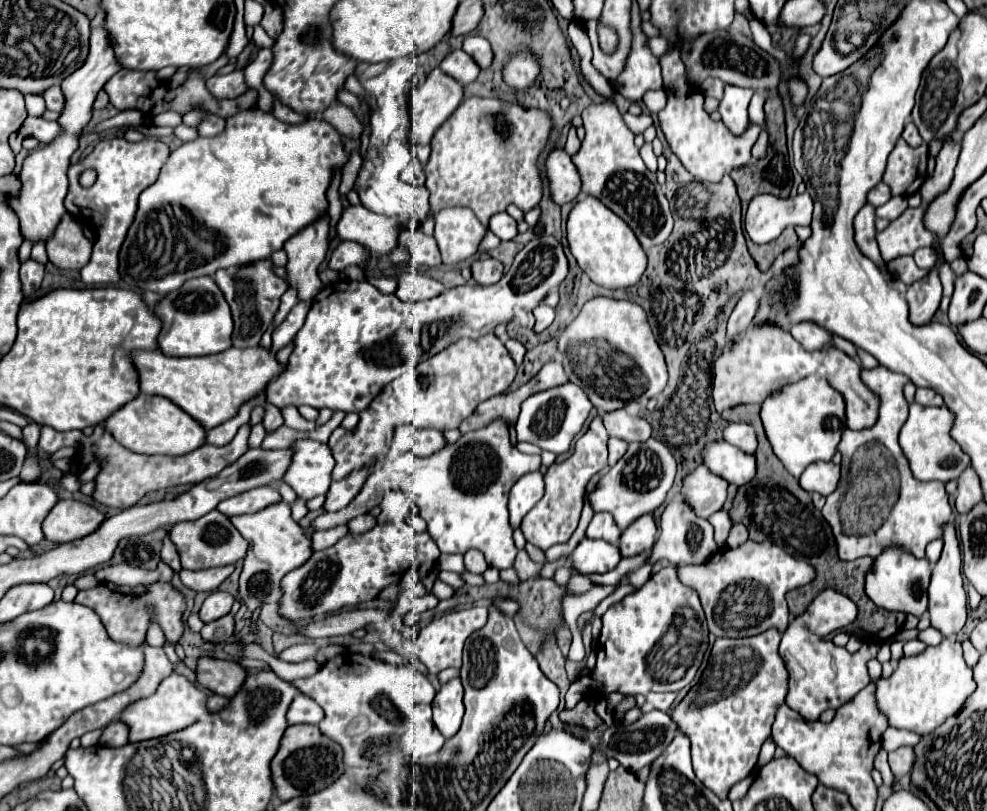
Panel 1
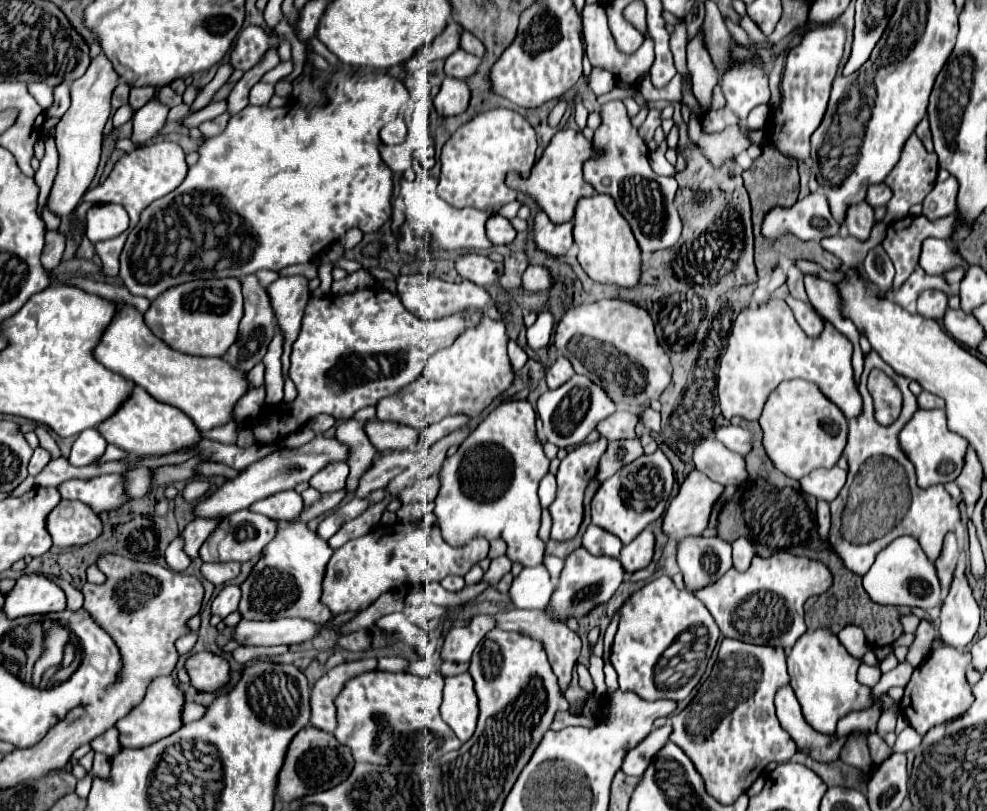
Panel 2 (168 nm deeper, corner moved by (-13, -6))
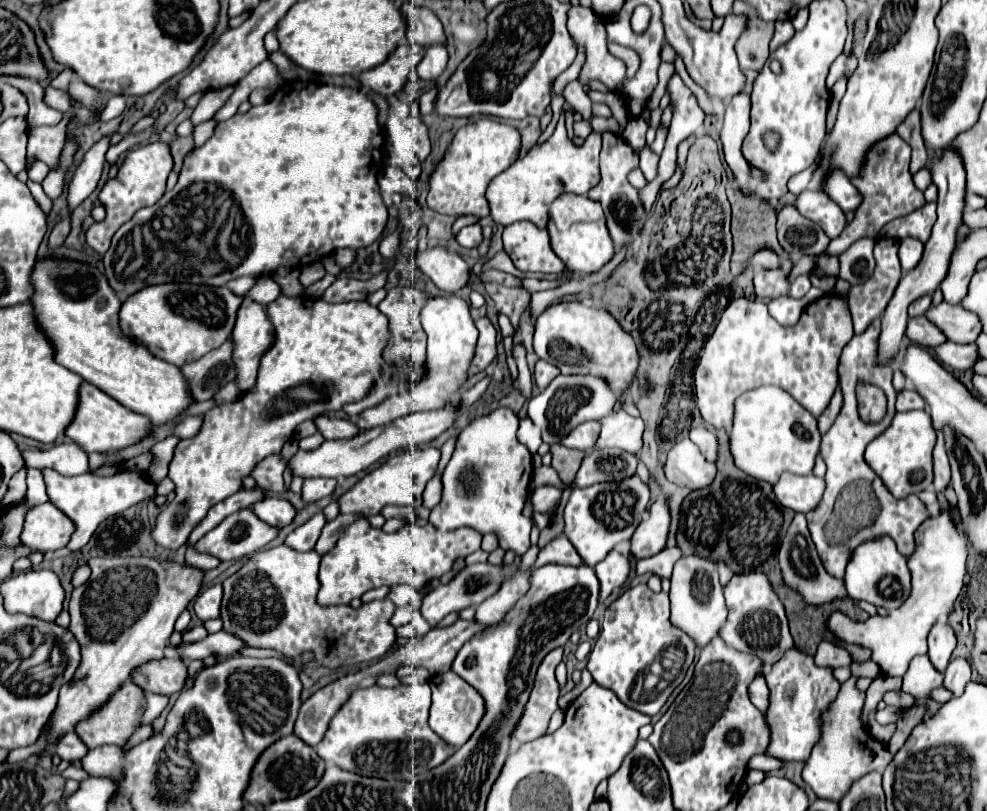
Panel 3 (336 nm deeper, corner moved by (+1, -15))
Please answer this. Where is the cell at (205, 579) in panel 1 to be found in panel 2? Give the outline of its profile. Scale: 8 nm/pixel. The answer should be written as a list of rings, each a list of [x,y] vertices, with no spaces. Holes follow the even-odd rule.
[[[204,563],[200,571],[206,581],[218,587],[240,575],[240,563]]]

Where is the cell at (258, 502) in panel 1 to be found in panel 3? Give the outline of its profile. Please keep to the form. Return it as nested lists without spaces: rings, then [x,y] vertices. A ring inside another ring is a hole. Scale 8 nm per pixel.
[[[264,498],[256,504],[250,506],[252,512],[256,512],[256,516],[260,516],[260,520],[264,520],[266,524],[274,526],[274,528],[284,528],[288,526],[294,516],[296,516],[296,508],[286,500],[286,498]]]

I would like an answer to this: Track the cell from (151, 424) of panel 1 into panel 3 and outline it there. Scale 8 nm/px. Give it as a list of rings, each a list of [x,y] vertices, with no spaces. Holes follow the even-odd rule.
[[[82,382],[78,390],[76,414],[64,434],[86,452],[118,452],[136,444],[146,434],[150,434],[152,426],[154,424],[148,418],[138,416],[136,412],[128,412],[122,404],[112,400],[108,394],[104,394],[96,386]]]

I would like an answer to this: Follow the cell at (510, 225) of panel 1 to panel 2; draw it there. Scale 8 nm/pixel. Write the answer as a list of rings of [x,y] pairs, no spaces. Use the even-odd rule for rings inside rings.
[[[494,215],[494,217],[488,219],[486,233],[488,233],[488,237],[492,239],[494,245],[510,245],[516,239],[516,229],[502,215]]]

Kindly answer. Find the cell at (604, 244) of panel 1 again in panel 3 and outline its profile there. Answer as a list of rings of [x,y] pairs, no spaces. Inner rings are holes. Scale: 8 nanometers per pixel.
[[[578,194],[558,196],[550,204],[546,230],[550,234],[550,246],[554,254],[572,272],[584,272],[584,274],[596,272],[614,256],[614,244],[612,244],[612,238],[608,236],[604,212],[600,204],[596,204],[588,196],[578,196]]]

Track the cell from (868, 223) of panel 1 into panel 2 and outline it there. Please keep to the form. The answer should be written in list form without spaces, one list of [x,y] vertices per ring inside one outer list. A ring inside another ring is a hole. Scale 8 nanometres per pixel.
[[[858,203],[850,207],[846,215],[846,229],[850,235],[856,235],[856,239],[866,241],[870,237],[870,231],[874,227],[874,209],[868,203]]]

